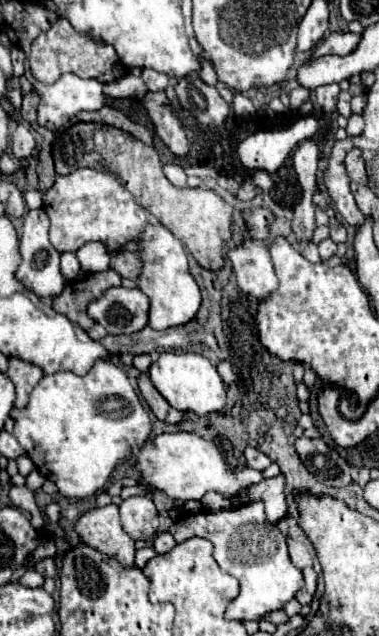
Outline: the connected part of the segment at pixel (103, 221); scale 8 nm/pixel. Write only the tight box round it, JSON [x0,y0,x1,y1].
[43,169,149,253]

